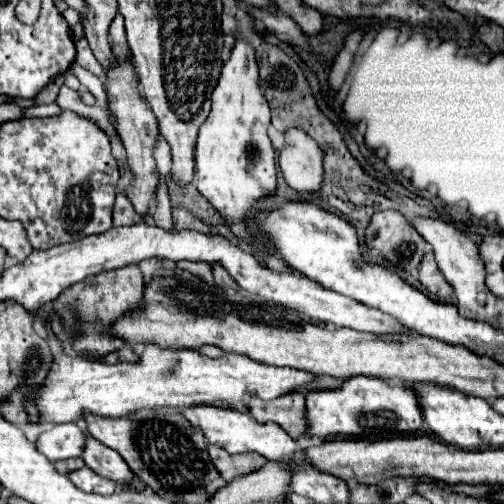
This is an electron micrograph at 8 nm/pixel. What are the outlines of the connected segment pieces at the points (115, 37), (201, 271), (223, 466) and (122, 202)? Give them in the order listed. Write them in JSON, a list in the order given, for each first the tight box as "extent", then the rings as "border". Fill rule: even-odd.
[{"extent":[110,14,130,56],"border":[[[120,14],[112,20],[110,24],[110,40],[112,40],[112,50],[118,56],[126,56],[126,52],[130,52],[130,48],[126,46],[126,32],[124,32],[124,18],[120,18]]]},{"extent":[177,260,211,279],"border":[[[182,260],[177,262],[177,267],[183,271],[188,271],[202,279],[208,273],[211,273],[211,266],[204,262],[191,262]]]},{"extent":[208,446,264,482],"border":[[[208,446],[208,454],[210,454],[210,460],[212,464],[216,466],[216,470],[220,472],[220,476],[230,482],[238,476],[244,476],[244,474],[250,474],[258,468],[264,466],[264,458],[262,456],[256,456],[256,452],[246,452],[246,454],[228,454],[224,452],[222,448],[218,446]]]},{"extent":[112,192,146,226],"border":[[[118,192],[114,208],[112,208],[112,224],[114,226],[130,226],[130,224],[138,224],[138,222],[146,222],[146,218],[136,216],[132,202],[122,192]]]}]

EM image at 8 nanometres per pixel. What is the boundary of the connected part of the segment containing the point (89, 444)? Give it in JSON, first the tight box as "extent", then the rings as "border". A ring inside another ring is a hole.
{"extent":[82,434,134,484],"border":[[[86,434],[86,448],[82,458],[92,470],[96,470],[100,476],[114,480],[116,484],[130,484],[134,478],[134,472],[128,468],[128,464],[118,452],[100,444],[88,434]]]}

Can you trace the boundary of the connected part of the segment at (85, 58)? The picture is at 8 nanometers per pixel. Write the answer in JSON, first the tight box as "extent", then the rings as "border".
{"extent":[76,38,102,76],"border":[[[80,38],[78,42],[76,42],[76,62],[80,64],[80,66],[84,66],[86,70],[90,70],[92,74],[96,74],[96,76],[102,76],[102,66],[98,64],[98,60],[94,58],[94,54],[90,52],[90,46],[88,46],[88,42],[86,42],[86,38]]]}

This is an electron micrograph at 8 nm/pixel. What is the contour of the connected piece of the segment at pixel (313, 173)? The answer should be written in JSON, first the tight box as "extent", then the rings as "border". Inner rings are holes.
{"extent":[278,128,324,194],"border":[[[290,128],[284,136],[286,136],[286,148],[278,156],[284,180],[296,192],[320,194],[324,168],[318,144],[300,128]]]}

